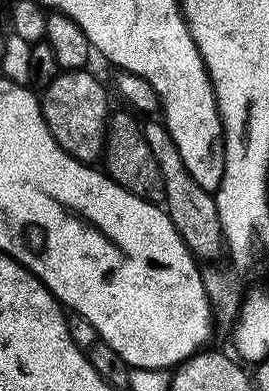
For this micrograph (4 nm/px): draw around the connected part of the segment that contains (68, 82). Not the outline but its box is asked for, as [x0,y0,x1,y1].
[40,70,109,164]

